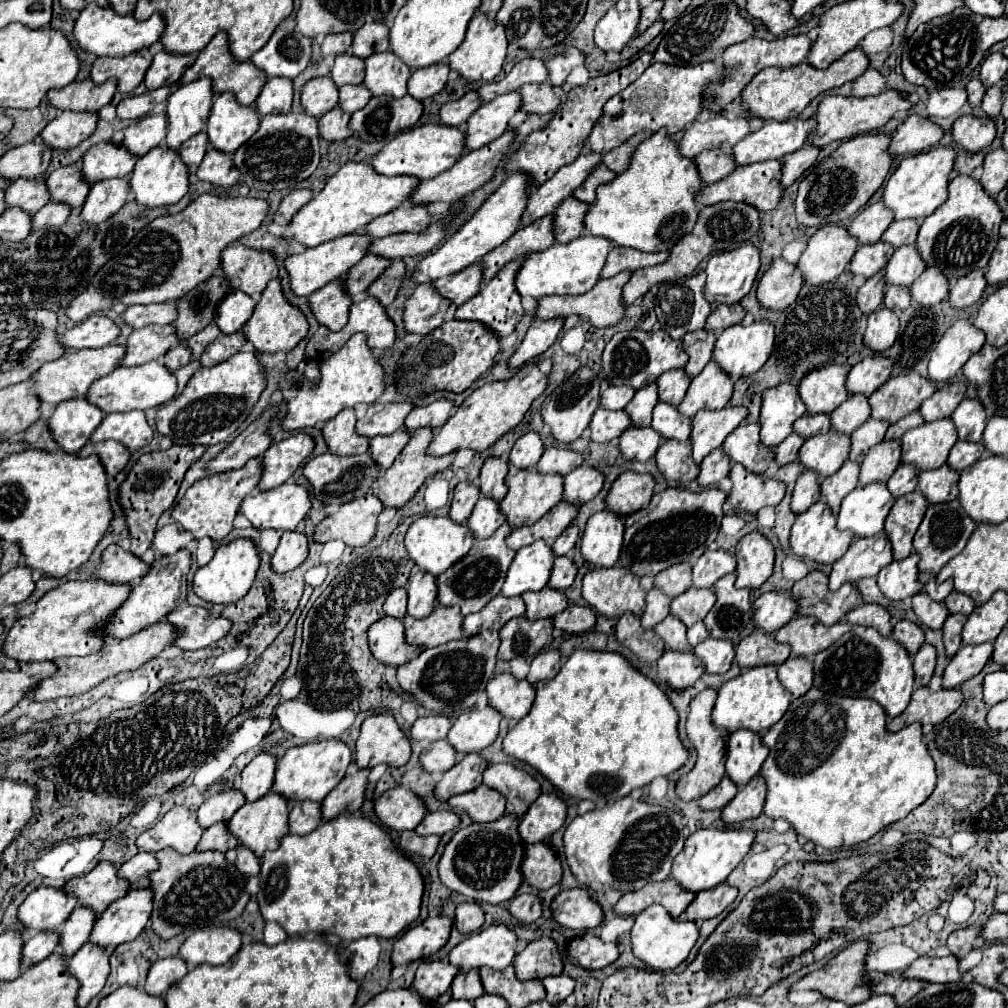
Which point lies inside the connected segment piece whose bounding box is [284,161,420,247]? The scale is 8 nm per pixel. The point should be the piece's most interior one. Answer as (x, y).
(355, 195)

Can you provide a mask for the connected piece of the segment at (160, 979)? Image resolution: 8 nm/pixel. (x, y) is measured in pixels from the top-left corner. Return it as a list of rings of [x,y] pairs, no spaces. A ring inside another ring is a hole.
[[[168,957],[168,959],[160,959],[156,961],[146,977],[144,983],[144,991],[148,995],[164,995],[176,981],[180,981],[184,975],[188,973],[188,967],[184,961],[180,961],[180,957]]]

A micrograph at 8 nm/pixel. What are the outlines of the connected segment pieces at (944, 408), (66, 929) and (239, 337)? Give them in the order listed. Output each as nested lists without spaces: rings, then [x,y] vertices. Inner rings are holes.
[[[958,383],[948,385],[948,387],[942,387],[932,397],[928,397],[920,405],[918,411],[920,411],[920,415],[924,417],[926,423],[932,423],[932,421],[950,417],[952,411],[958,407],[958,403],[964,399],[964,393],[966,393],[966,387],[964,385],[958,385]]]
[[[80,905],[74,909],[72,917],[68,917],[68,921],[60,931],[60,943],[56,949],[64,959],[70,959],[88,941],[88,933],[92,931],[92,921],[96,921],[96,915],[92,915],[90,909]]]
[[[236,331],[232,335],[218,335],[208,347],[206,351],[202,353],[200,357],[200,363],[204,367],[214,367],[222,361],[226,361],[228,357],[232,357],[234,353],[238,353],[242,347],[246,345],[246,335],[244,331]]]

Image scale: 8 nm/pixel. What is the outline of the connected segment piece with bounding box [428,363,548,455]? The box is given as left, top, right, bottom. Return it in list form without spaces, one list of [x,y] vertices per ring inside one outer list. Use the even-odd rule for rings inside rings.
[[[528,363],[516,371],[514,377],[506,381],[492,381],[486,383],[478,389],[474,389],[464,403],[456,409],[456,413],[438,429],[434,435],[428,453],[430,455],[446,455],[456,449],[474,449],[474,451],[484,451],[492,447],[502,435],[512,431],[526,415],[530,409],[532,401],[546,389],[548,385],[548,375],[540,371],[538,363]]]

